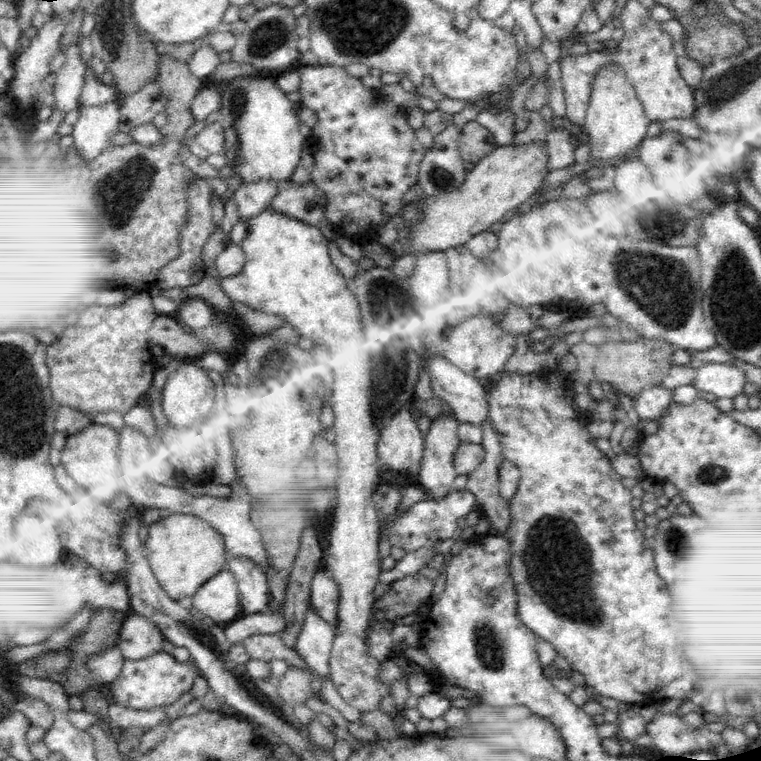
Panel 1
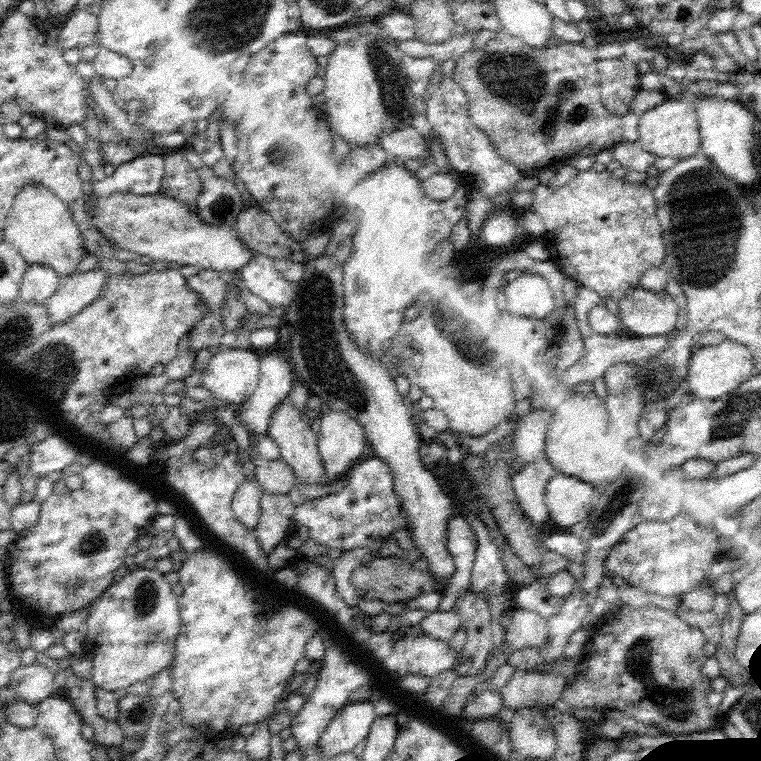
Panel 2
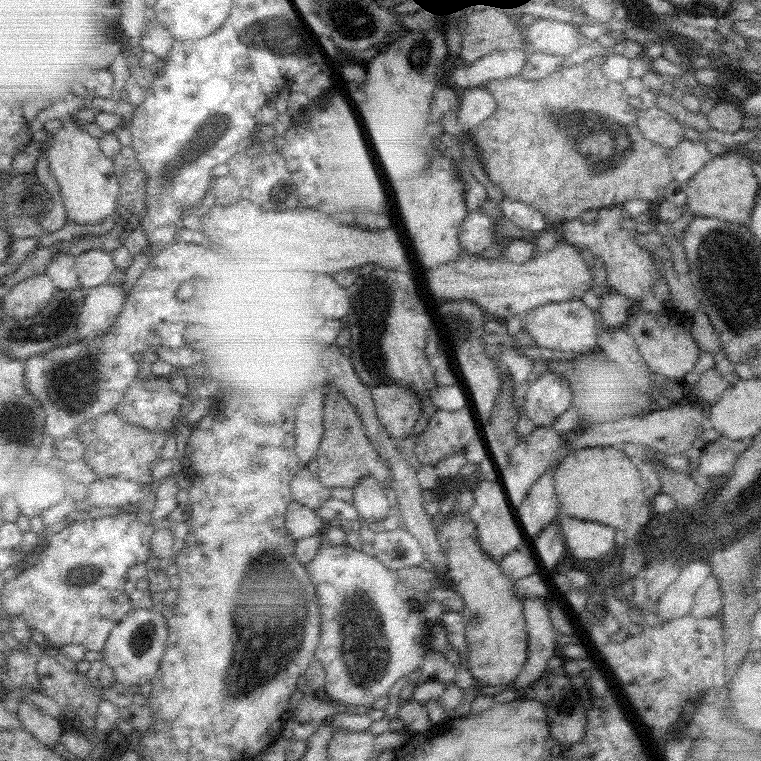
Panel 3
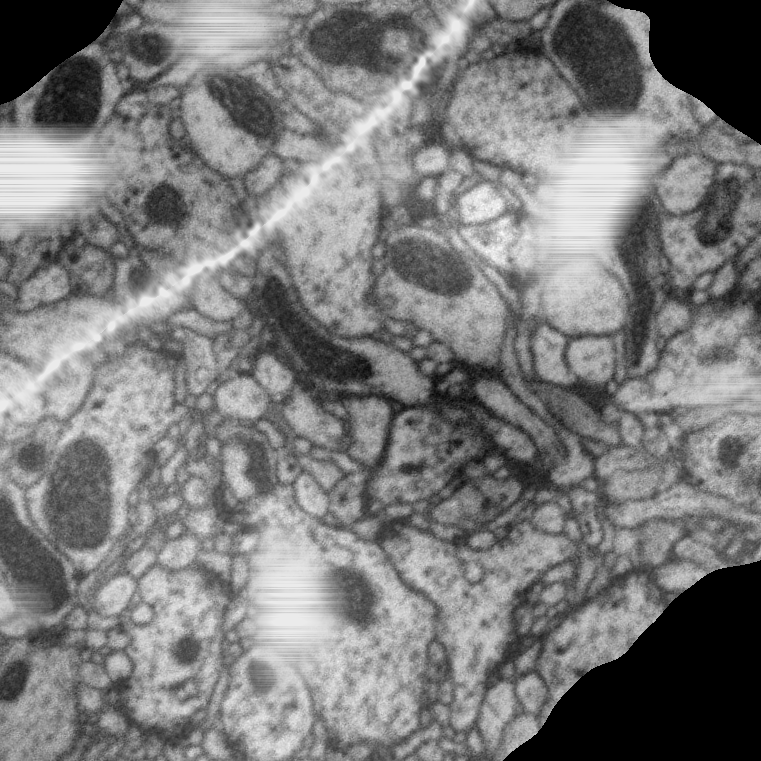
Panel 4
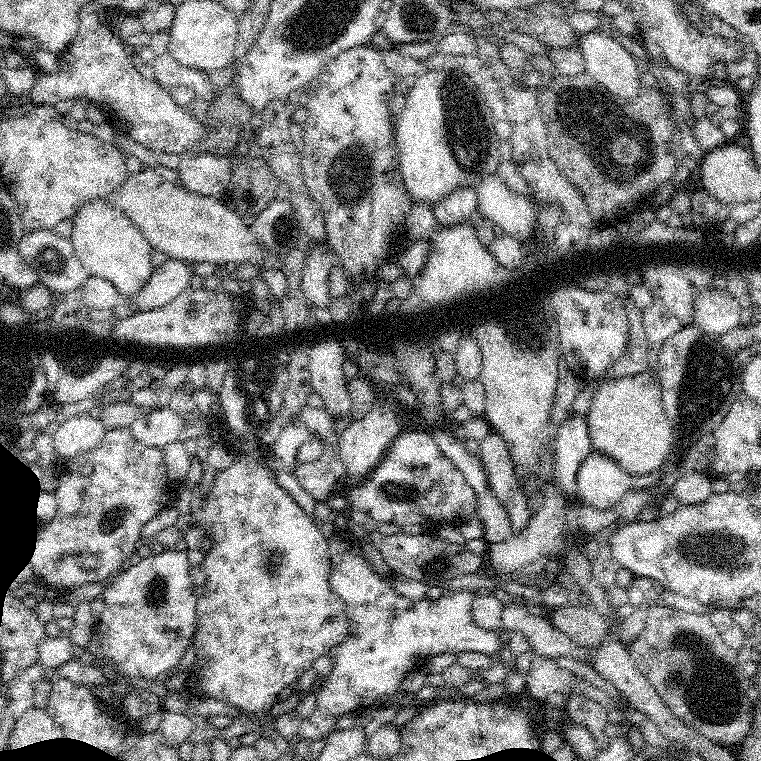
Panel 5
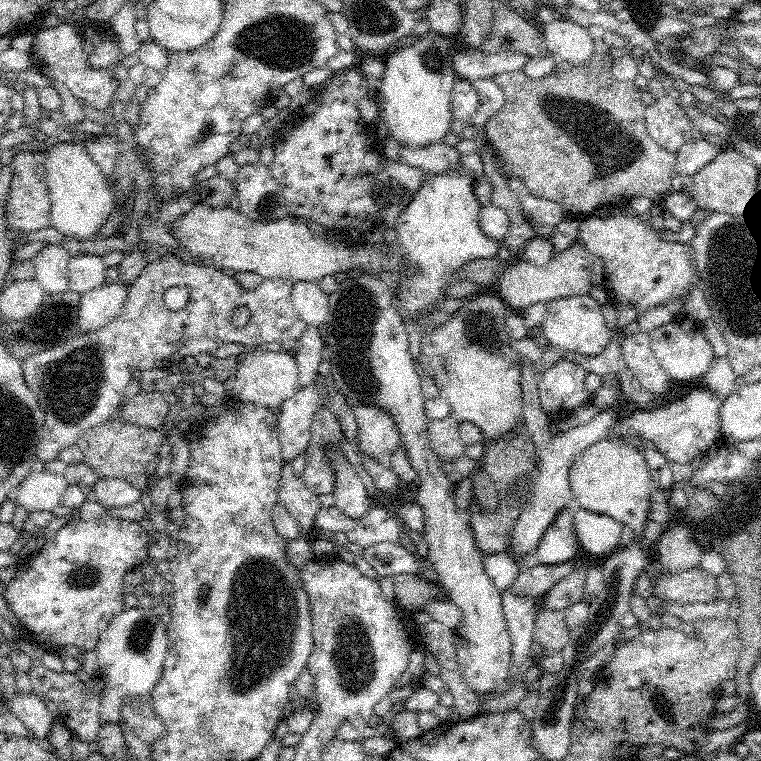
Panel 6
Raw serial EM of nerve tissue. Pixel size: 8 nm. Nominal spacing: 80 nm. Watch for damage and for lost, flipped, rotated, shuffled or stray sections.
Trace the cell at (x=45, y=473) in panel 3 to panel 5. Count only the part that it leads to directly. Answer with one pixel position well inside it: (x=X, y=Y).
(x=79, y=434)

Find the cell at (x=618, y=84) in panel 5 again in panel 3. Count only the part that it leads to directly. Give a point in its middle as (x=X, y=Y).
(x=556, y=39)

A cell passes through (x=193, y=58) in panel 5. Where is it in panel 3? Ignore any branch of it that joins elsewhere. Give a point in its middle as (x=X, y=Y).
(x=196, y=4)

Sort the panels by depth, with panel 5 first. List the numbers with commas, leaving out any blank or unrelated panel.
5, 4, 2, 1, 6, 3

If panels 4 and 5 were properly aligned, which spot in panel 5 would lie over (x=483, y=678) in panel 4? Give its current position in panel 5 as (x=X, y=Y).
(x=346, y=708)

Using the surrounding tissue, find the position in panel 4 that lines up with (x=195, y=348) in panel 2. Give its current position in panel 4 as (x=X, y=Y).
(x=194, y=392)

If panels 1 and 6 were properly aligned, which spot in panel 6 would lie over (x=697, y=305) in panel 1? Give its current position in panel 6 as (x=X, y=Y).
(x=46, y=413)

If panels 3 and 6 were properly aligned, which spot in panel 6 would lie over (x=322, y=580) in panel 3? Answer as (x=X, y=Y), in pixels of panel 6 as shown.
(x=310, y=586)

